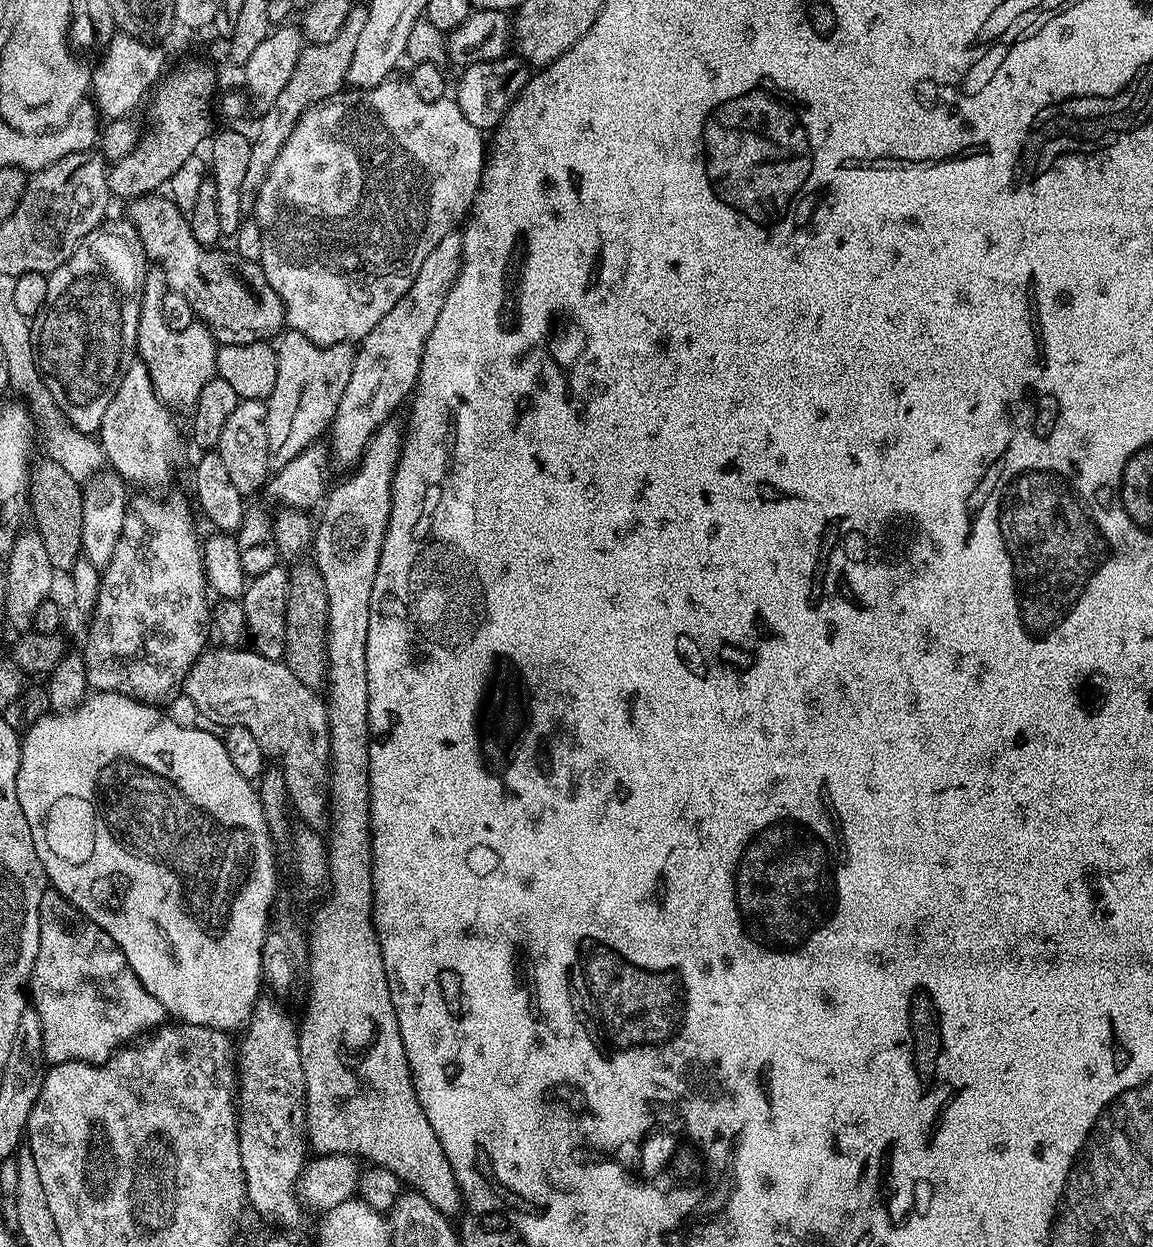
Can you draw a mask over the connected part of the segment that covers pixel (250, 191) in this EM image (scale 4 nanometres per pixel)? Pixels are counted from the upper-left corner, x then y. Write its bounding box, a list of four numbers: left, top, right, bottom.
[242,6,367,210]

